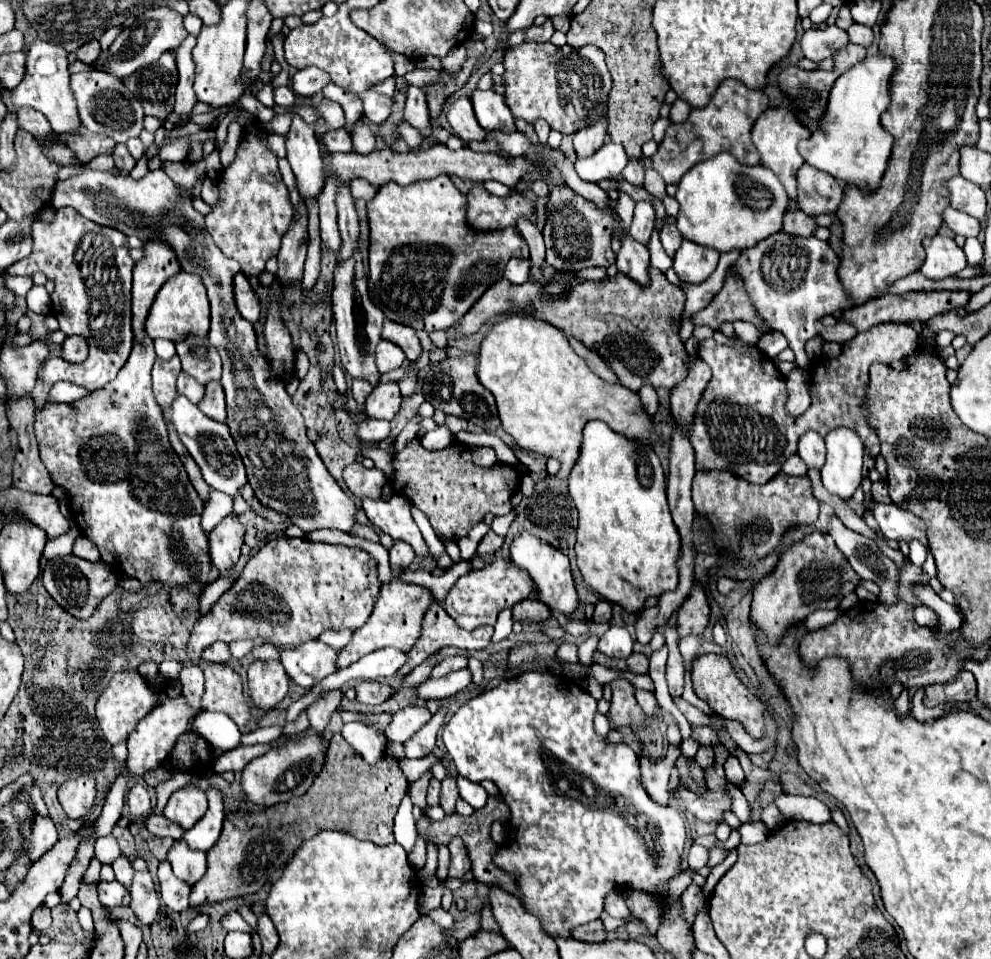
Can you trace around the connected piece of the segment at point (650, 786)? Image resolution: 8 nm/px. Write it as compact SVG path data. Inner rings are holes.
M680 745L668 747L668 757L663 761L651 762L646 755L640 755L642 763L642 781L648 795L652 795L658 803L668 803L668 783L672 767L682 755ZM664 795L664 797L662 797Z

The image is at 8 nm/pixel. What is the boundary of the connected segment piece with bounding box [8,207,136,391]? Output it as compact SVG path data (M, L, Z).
M72 207L58 209L50 223L48 221L34 223L32 235L34 235L34 251L28 257L12 263L12 267L8 267L8 273L31 277L35 272L40 271L48 279L52 279L56 287L52 293L52 311L50 313L58 319L60 329L66 335L84 335L90 343L90 355L84 363L70 365L68 361L64 361L60 357L50 357L42 365L40 377L44 379L44 383L50 383L50 385L66 379L66 381L72 381L90 391L102 389L124 367L124 363L128 361L128 355L132 351L132 345L134 345L134 335L132 335L132 325L130 325L130 321L132 321L130 287L132 287L132 269L136 263L132 261L132 257L128 253L128 249L130 249L128 237L112 227L102 227L98 223L84 219Z

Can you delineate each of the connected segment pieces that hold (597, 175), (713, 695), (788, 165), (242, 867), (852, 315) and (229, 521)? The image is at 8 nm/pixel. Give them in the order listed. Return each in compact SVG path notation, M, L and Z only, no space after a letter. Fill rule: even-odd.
M604 143L592 157L578 159L576 161L576 173L588 181L588 183L600 183L600 181L622 181L622 169L626 167L628 157L624 153L624 147L616 143Z
M708 653L708 655L700 655L692 661L692 687L694 687L694 693L704 699L710 709L718 715L718 717L724 717L724 719L732 719L732 721L738 721L742 723L742 727L746 729L746 733L752 737L752 739L762 739L764 735L764 705L758 701L756 695L750 693L750 689L736 677L728 657L724 655L714 655L714 653Z
M770 107L770 109L766 109L758 117L758 121L752 129L752 141L754 141L756 149L760 151L762 165L774 171L774 175L780 179L780 183L788 191L790 199L796 199L796 171L804 163L802 155L798 153L798 141L804 139L804 137L810 137L810 131L796 119L796 115L788 107Z
M336 733L330 739L324 771L302 797L278 803L260 813L226 813L220 843L208 851L208 871L192 887L190 905L260 891L262 885L270 883L270 875L290 863L302 843L322 829L348 831L356 839L372 841L376 845L392 843L394 815L406 793L406 785L408 781L398 765L398 759L384 753L376 765L370 765L340 733Z
M914 291L914 293L904 293L904 295L884 295L880 299L872 299L860 307L852 307L844 311L842 321L852 323L858 331L868 331L870 327L878 323L910 323L912 319L920 319L926 323L930 317L938 313L952 311L956 307L964 307L970 299L968 291Z
M236 515L224 517L210 531L210 557L218 571L232 567L240 559L240 547L244 543L246 527L238 521Z

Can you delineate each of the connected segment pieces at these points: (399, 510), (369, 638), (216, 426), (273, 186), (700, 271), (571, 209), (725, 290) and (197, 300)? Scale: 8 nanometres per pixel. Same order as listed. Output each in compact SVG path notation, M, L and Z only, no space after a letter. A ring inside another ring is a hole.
M394 495L390 501L380 501L380 499L364 499L362 501L362 507L364 507L364 511L366 511L366 515L368 515L368 519L376 525L376 527L380 527L382 531L386 531L386 533L390 533L390 537L392 537L394 540L399 539L406 541L410 545L412 545L412 548L414 549L414 552L417 556L421 557L431 557L435 560L437 564L439 564L439 567L441 567L443 570L447 570L450 565L452 565L452 559L448 557L448 553L442 553L442 555L439 556L439 558L434 558L430 551L428 551L428 547L424 541L424 538L422 536L422 533L420 532L418 526L416 523L414 523L414 519L412 519L412 515L410 515L410 507L408 507L408 501L404 499L404 497L400 497L400 495Z
M406 581L384 583L370 619L366 621L364 627L356 629L352 641L344 649L340 649L338 667L348 667L348 665L356 663L356 659L362 659L364 655L368 655L376 649L382 649L382 647L396 647L404 653L410 651L412 645L416 645L416 641L420 639L422 619L430 607L430 603L432 603L432 593L424 585L406 583Z
M178 395L172 403L172 417L170 421L174 423L182 443L186 445L188 453L194 457L194 461L198 463L204 481L218 489L224 491L228 495L236 495L240 491L242 485L246 485L246 471L244 471L244 463L234 447L234 439L228 431L226 423L218 423L210 417L206 417L194 403L190 403L184 395Z
M252 121L244 127L236 157L218 179L218 205L206 215L208 233L224 255L240 263L246 277L258 277L264 271L266 261L278 255L280 239L292 221L292 203L278 171L278 157L268 149L270 133L272 127L262 121Z
M682 241L680 249L674 255L674 271L680 281L702 283L716 269L720 253L716 249L706 249L692 241Z
M554 187L548 195L548 221L544 227L546 241L546 263L558 273L578 273L584 267L610 267L616 261L610 249L614 233L614 219L610 211L600 211L588 199L576 195L570 187Z
M726 277L726 283L722 287L722 291L714 297L714 301L698 311L696 315L692 315L692 323L694 325L708 325L712 329L718 329L724 321L750 321L754 323L760 331L768 333L766 323L760 319L760 315L756 313L756 309L750 303L750 297L744 291L744 285L740 279L732 279Z
M180 271L178 275L170 277L158 291L144 329L150 339L162 337L162 339L170 339L176 343L180 339L186 339L188 335L206 337L208 327L210 327L210 303L206 297L206 287L202 285L200 277Z

